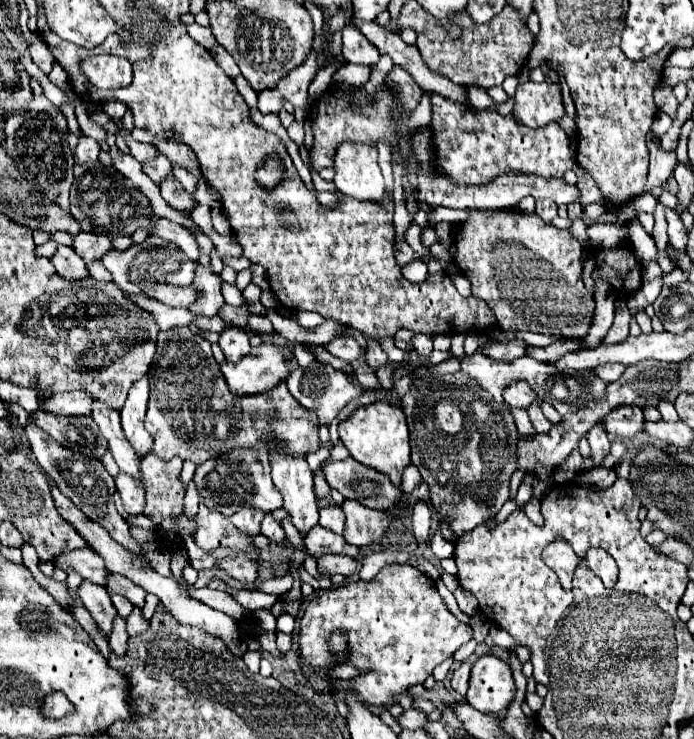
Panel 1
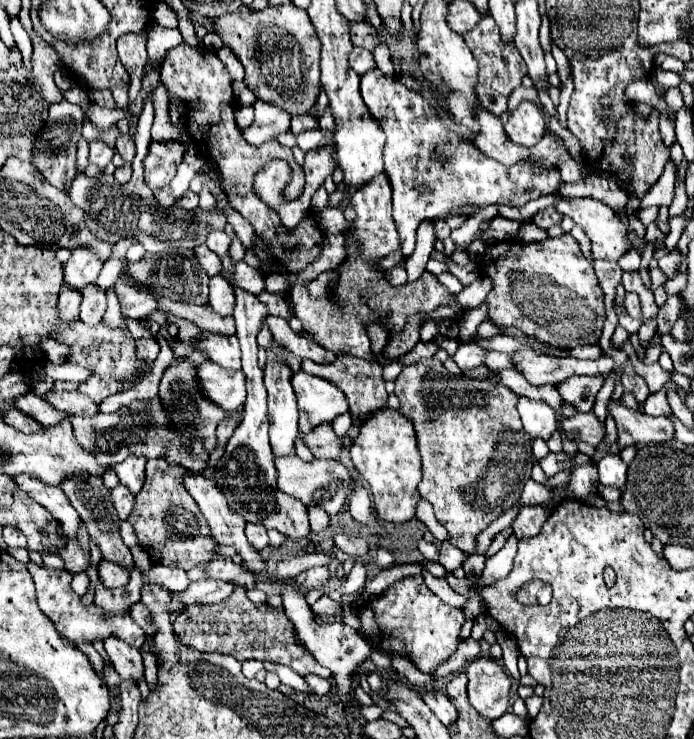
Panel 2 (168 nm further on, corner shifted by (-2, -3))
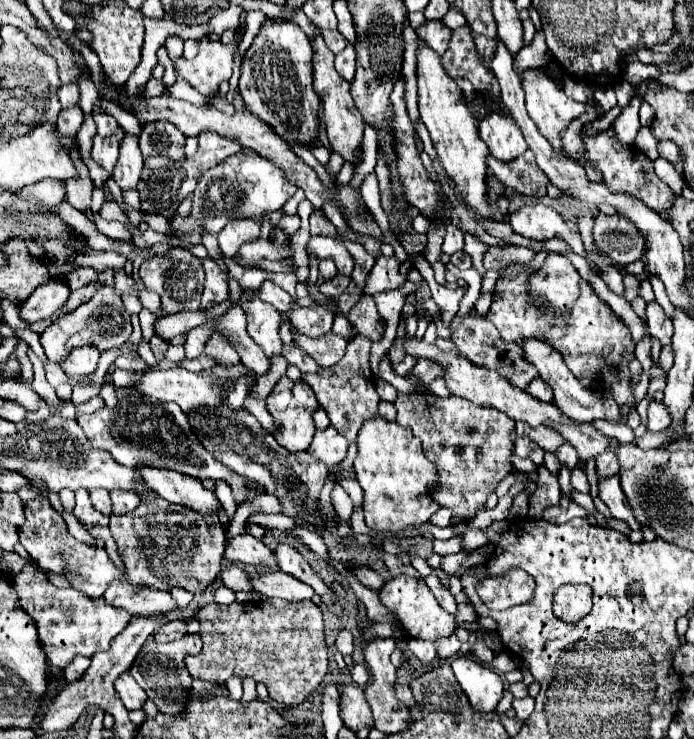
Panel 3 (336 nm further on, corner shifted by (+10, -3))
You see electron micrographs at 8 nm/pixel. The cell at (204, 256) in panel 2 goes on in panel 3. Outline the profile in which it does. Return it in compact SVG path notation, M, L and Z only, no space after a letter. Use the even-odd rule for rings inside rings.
M204 258L204 272L206 272L206 280L204 280L204 292L202 292L202 310L208 308L210 302L224 302L226 294L228 294L228 282L224 280L224 274L220 272L220 268L210 260Z

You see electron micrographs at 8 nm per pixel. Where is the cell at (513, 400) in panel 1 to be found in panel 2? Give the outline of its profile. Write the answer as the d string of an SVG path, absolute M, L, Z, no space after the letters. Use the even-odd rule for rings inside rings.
M520 396L518 412L520 412L520 418L522 418L524 430L526 430L528 436L532 436L532 440L542 438L542 440L548 442L548 438L558 430L556 414L544 402L534 402L534 400Z

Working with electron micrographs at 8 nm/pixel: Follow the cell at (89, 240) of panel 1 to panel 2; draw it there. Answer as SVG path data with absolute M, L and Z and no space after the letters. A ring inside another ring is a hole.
M74 248L70 260L64 264L64 282L80 292L84 286L96 282L100 270L102 262L92 248Z

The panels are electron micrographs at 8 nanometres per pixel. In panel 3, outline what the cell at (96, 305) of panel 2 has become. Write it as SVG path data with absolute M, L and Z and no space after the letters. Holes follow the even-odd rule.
M94 344L76 346L76 350L74 348L70 350L68 358L64 360L64 364L60 364L60 368L64 370L66 376L76 376L78 380L96 370L98 358L100 358L100 350Z

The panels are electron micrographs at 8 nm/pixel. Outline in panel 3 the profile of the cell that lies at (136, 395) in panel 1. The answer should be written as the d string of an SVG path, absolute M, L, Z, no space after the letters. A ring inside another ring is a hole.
M116 488L116 490L110 490L110 496L112 496L112 512L114 514L126 514L140 504L136 492L132 492L132 490Z

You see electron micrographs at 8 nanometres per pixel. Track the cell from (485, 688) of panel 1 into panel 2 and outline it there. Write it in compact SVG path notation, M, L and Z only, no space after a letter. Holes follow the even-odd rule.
M480 656L466 668L468 698L478 714L494 720L508 710L510 676L492 658Z

